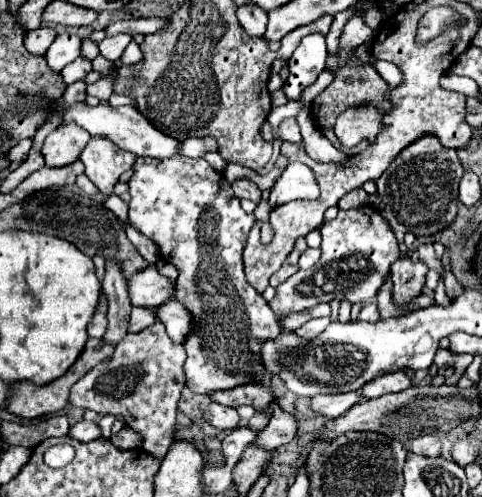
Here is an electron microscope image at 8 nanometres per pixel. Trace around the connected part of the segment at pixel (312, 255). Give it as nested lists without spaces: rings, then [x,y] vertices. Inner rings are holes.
[[[307,249],[301,257],[299,257],[299,269],[309,269],[319,261],[319,249]]]

